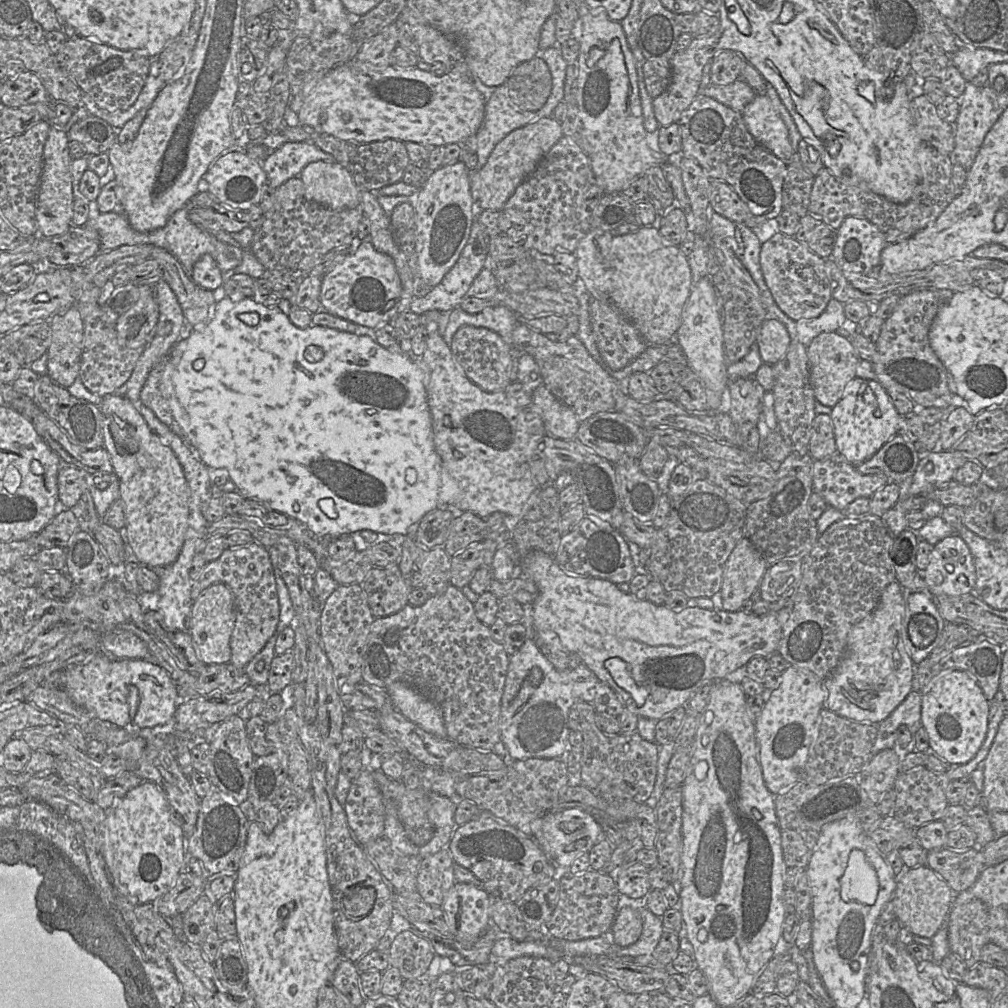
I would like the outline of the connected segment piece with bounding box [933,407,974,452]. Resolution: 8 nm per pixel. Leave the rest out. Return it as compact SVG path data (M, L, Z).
M963 407L950 408L942 419L941 436L933 452L947 451L972 428L974 416Z

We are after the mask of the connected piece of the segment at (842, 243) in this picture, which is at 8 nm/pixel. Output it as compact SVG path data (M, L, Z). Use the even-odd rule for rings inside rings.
M856 216L846 217L836 231L831 257L845 272L879 272L881 252L888 242L878 227Z

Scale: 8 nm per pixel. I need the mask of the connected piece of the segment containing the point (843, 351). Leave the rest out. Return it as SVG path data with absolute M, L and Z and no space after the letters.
M824 332L816 336L807 347L807 355L814 396L822 405L833 408L842 398L847 384L856 377L861 359L852 343L836 332Z

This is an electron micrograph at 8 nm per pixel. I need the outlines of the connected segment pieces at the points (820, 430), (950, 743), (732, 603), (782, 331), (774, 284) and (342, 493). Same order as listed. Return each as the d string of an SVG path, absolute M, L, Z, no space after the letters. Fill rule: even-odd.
M817 414L813 420L809 454L813 460L823 460L837 453L831 417Z
M944 671L921 693L921 724L927 732L930 749L949 764L965 764L976 755L986 737L988 720L989 701L976 680L966 671Z
M742 538L726 561L720 593L723 611L742 610L752 594L759 589L768 564L760 551Z
M772 317L763 321L756 344L764 363L776 364L786 354L790 343L789 333L783 323Z
M778 231L761 244L760 266L776 304L793 320L820 316L832 298L832 286L826 273L825 259L809 250L795 237Z
M225 297L216 303L211 319L204 326L193 326L193 331L187 339L180 339L170 352L172 374L171 379L175 389L176 397L188 416L187 434L185 435L189 446L195 451L199 459L208 468L222 468L229 473L230 479L245 498L255 499L268 504L273 510L285 514L303 524L319 540L333 540L341 536L351 536L363 530L388 536L407 536L411 526L417 526L419 521L429 512L440 507L440 473L441 460L433 444L432 417L429 409L428 398L423 384L423 371L420 363L417 363L410 356L403 352L392 352L380 346L374 338L361 336L353 333L339 331L337 329L310 325L306 328L299 328L292 324L287 316L286 306L266 307L252 298L245 297L239 301L232 301Z

